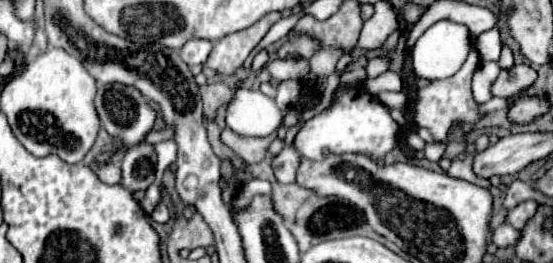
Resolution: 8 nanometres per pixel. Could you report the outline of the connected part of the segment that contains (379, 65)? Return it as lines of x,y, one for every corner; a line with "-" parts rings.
373,58
373,60
369,60
369,78
377,78
379,74
383,74
383,72
387,72
389,70
389,64
391,64
391,60
389,58

